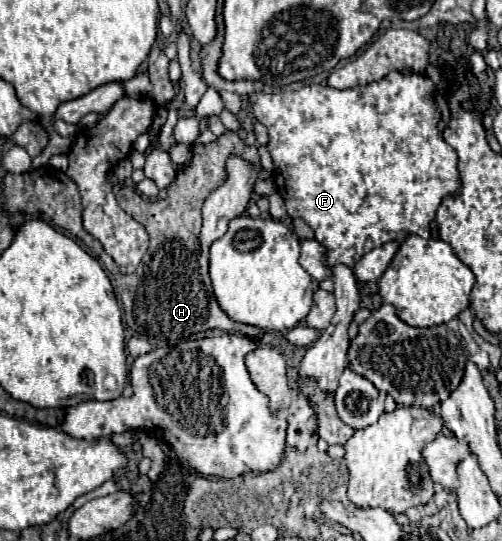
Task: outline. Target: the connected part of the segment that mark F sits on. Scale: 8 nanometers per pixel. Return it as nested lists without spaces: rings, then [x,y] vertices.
[[[390,71],[386,77],[382,77],[380,81],[362,85],[362,87],[352,87],[352,89],[334,89],[328,85],[318,85],[318,83],[310,83],[304,85],[296,91],[282,91],[282,93],[264,93],[264,91],[254,91],[250,95],[250,103],[252,103],[252,111],[254,117],[268,129],[268,151],[272,155],[274,161],[274,183],[276,183],[276,191],[284,197],[286,201],[286,211],[288,215],[300,217],[304,219],[316,233],[316,241],[320,241],[330,253],[326,255],[326,263],[330,267],[344,263],[354,267],[354,263],[368,253],[374,247],[380,247],[388,241],[402,241],[408,233],[420,235],[420,237],[430,237],[430,223],[436,217],[436,209],[440,207],[444,197],[454,197],[460,195],[460,173],[458,173],[458,155],[456,151],[444,141],[442,131],[438,129],[438,123],[442,121],[442,113],[434,107],[434,93],[436,85],[432,83],[430,77],[422,75],[422,73],[402,73],[402,71]]]

